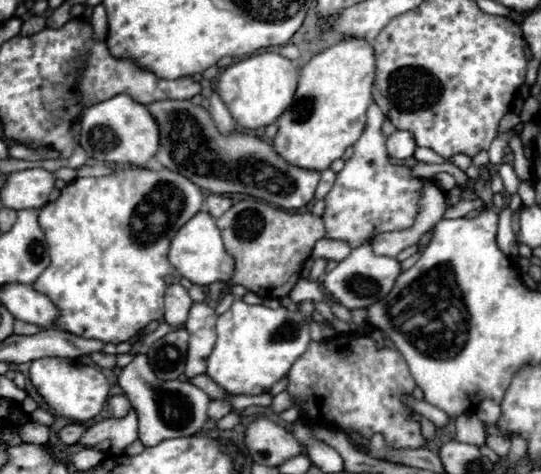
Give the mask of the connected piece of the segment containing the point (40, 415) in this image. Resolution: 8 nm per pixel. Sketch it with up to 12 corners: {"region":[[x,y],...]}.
{"region":[[37,408],[31,420],[51,426],[57,416],[49,410]]}

